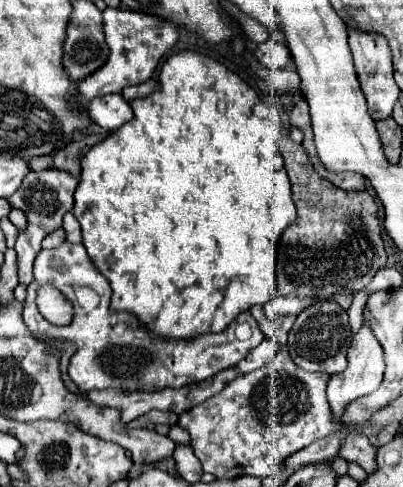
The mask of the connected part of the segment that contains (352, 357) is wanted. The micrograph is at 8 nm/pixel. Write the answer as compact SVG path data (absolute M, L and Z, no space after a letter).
M363 323L363 327L353 335L351 345L349 345L349 351L347 351L347 361L349 361L347 369L341 371L341 373L335 373L335 375L329 379L329 385L327 385L327 399L329 399L329 405L331 405L331 409L333 409L335 419L341 419L343 407L345 407L347 403L351 403L353 399L357 399L357 397L361 397L361 395L373 393L373 391L381 385L383 369L385 369L383 349L381 349L379 341L375 339L375 335L371 333L369 323Z

